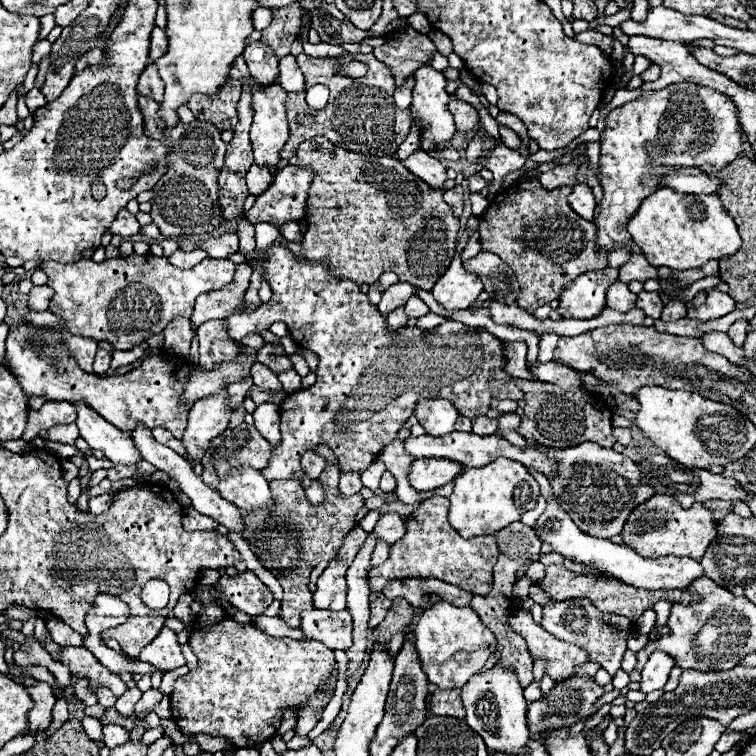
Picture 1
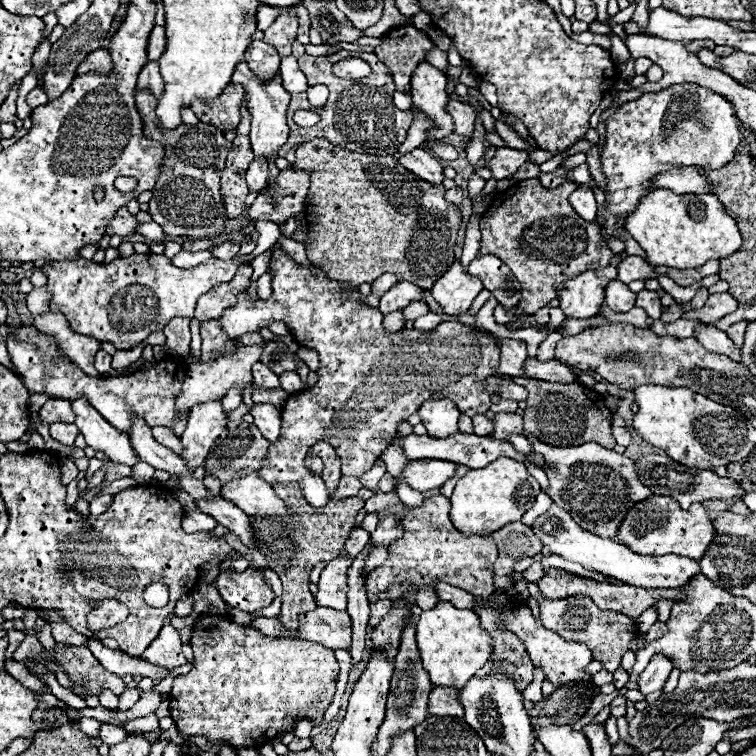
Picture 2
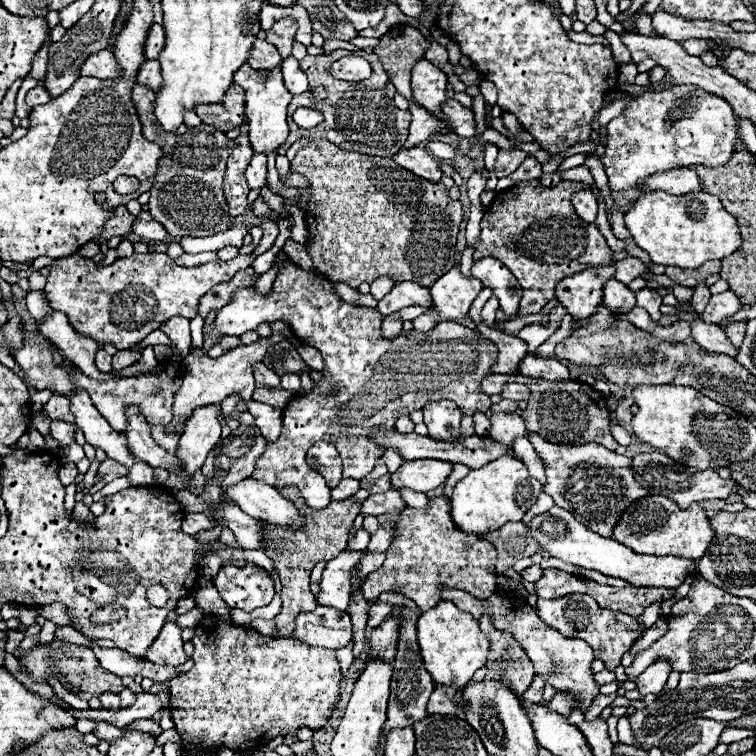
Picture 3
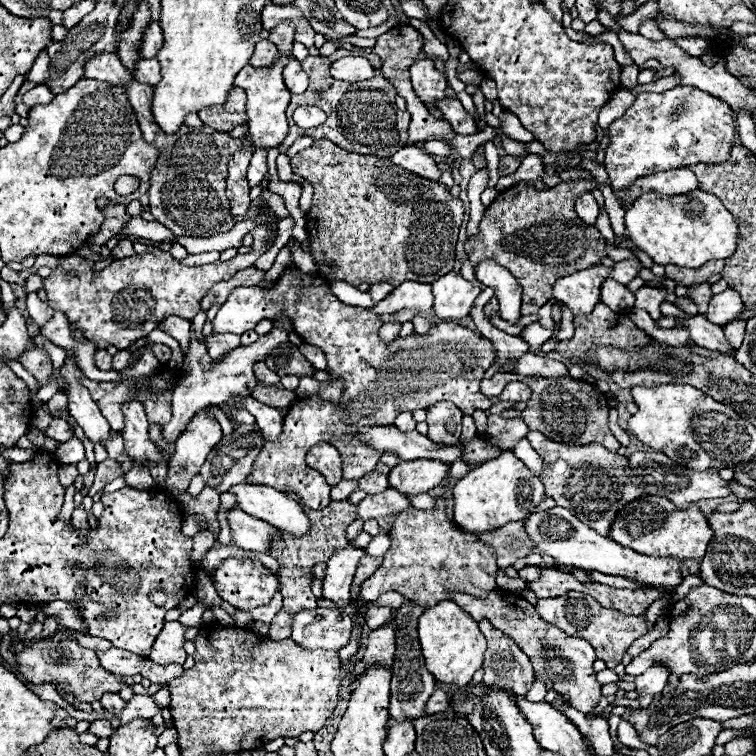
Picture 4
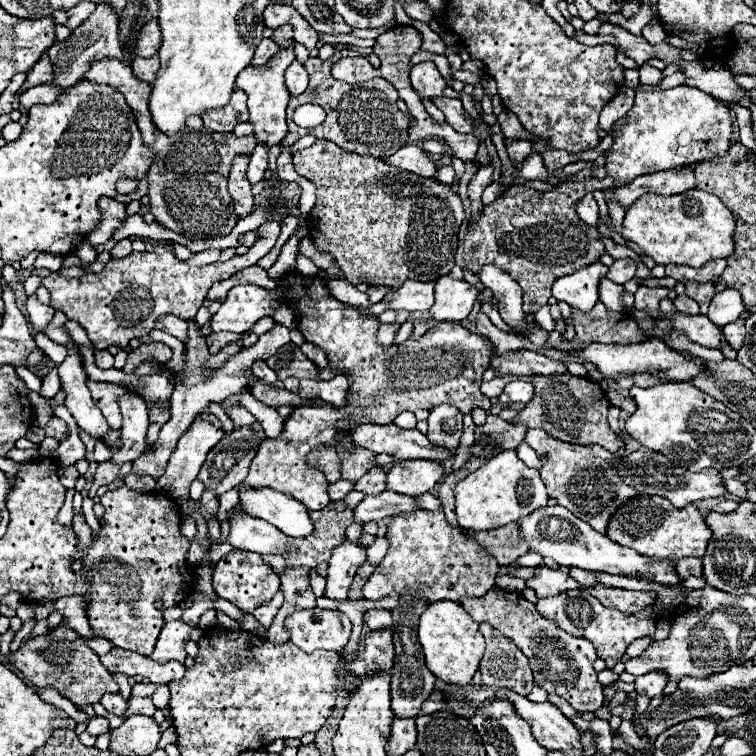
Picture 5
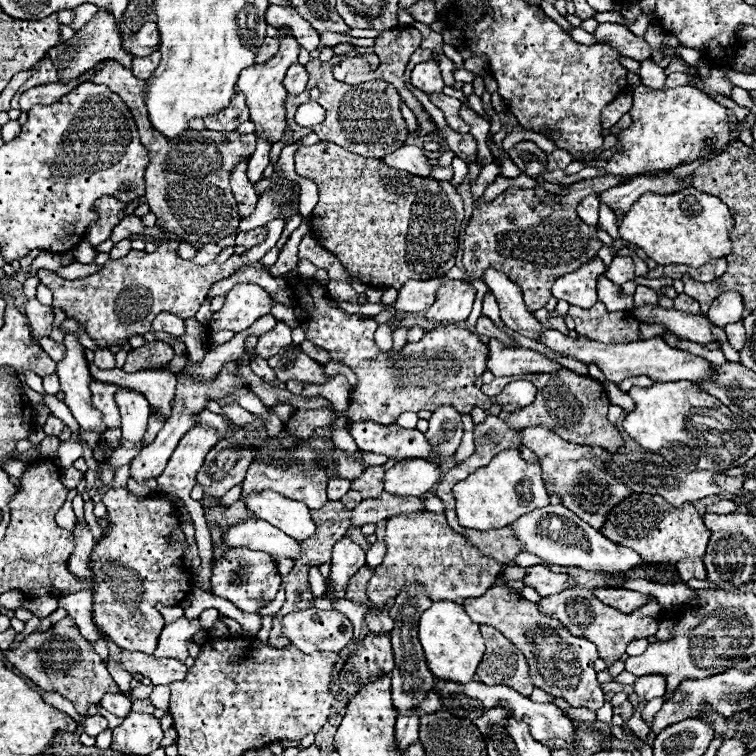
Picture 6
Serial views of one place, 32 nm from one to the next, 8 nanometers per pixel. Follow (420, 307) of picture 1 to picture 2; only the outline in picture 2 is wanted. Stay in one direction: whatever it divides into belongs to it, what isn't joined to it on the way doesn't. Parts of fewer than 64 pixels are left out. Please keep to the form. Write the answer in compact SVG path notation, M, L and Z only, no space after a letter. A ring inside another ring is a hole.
M420 300L410 302L410 304L404 308L404 316L406 316L406 320L416 320L418 316L424 316L424 314L428 314L428 312L430 312L428 306L426 306L424 302L420 302Z

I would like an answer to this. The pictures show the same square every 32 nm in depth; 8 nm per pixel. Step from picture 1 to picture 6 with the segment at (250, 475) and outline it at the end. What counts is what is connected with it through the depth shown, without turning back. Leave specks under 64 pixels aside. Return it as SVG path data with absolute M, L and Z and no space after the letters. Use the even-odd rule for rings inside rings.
M262 490L248 494L246 508L256 516L272 526L280 528L284 534L288 534L294 540L304 540L308 536L316 534L316 524L310 518L310 510L304 502L290 500L278 492Z

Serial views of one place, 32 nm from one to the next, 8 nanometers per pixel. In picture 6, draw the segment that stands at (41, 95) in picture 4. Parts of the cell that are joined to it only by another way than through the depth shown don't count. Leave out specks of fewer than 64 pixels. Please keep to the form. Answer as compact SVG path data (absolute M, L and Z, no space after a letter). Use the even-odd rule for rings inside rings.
M84 72L80 78L76 78L72 84L42 84L42 86L34 86L30 90L26 90L20 96L20 110L28 112L34 104L54 104L56 100L60 100L60 96L68 94L72 88L76 88L76 84L82 84L84 80L90 78L90 72Z

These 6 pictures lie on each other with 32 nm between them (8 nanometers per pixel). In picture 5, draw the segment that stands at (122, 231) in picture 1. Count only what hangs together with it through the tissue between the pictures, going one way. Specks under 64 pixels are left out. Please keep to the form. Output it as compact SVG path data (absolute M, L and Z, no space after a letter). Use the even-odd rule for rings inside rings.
M100 198L98 208L102 212L102 220L96 226L96 230L88 234L88 242L92 246L108 242L112 238L112 234L122 226L122 222L128 218L126 204L120 204L116 200L112 200L112 198Z

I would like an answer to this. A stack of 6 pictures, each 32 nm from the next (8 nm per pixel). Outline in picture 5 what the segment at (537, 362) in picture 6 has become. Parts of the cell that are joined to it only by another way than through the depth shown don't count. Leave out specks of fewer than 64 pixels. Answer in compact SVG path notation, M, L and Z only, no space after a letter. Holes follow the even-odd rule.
M494 350L490 366L496 370L496 374L516 374L516 376L540 376L540 374L554 376L566 372L566 366L562 362L540 356L532 350L522 350L518 354L506 354L506 356L500 356Z

